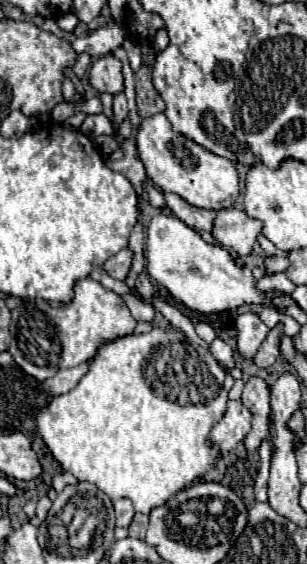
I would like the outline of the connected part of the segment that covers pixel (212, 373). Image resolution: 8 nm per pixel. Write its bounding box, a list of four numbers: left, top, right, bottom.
[34,325,228,515]

